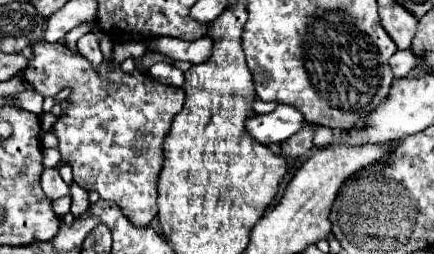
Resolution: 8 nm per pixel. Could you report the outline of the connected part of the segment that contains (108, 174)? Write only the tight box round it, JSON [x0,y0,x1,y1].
[23,36,183,226]

